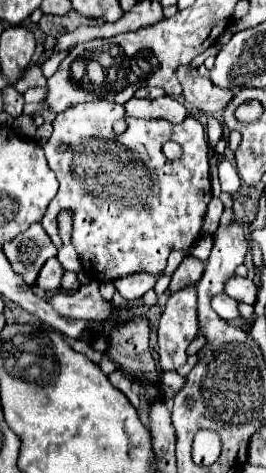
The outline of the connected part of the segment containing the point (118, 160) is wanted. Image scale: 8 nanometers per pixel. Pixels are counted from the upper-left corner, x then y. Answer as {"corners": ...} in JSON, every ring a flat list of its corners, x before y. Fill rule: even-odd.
{"corners":[[93,100,85,104,71,106,63,114,57,114,53,120,53,134,43,146,49,168,57,174,59,192,51,200,45,216,43,228,49,234,51,242,61,248,61,236,57,230,57,216,61,210,73,214,71,244,75,246,83,272,97,282,117,280,135,272,159,274,165,270,167,256,171,250,189,250,201,236,203,216,211,200,211,182,209,182,209,144,205,138,205,128,195,118,185,118,181,124,171,124,167,120,143,120,127,116,121,104,109,100],[119,118,125,118,129,128,123,136,115,138,111,124],[173,140,181,146,183,154,177,160,167,160,161,152,161,146],[59,142,67,142,65,152,57,152]]}

